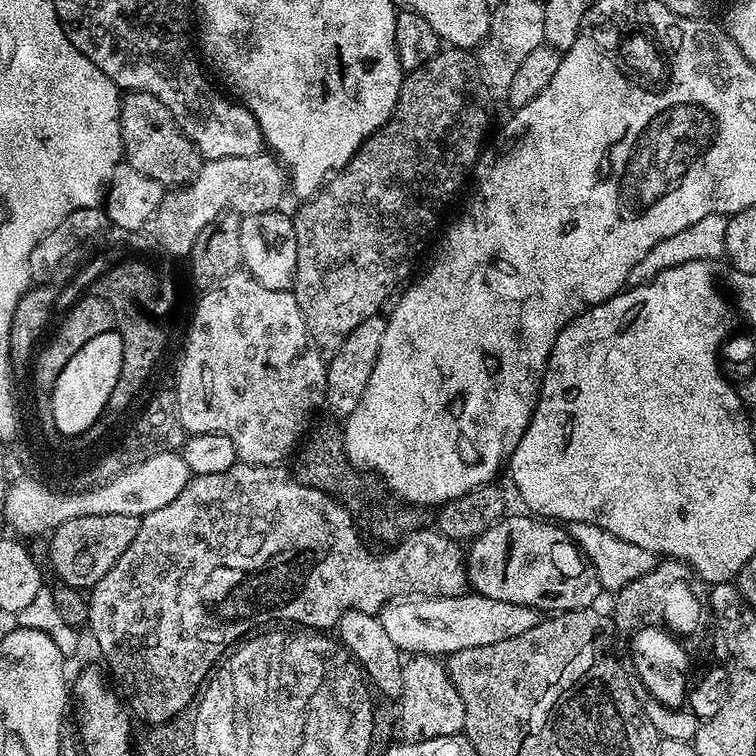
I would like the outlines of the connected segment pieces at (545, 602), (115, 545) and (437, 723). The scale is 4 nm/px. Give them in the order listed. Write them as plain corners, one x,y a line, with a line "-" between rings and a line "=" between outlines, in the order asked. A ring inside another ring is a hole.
532,514
523,515
505,515
467,545
468,583
475,595
498,602
525,604
537,610
549,608
547,611
552,614
593,607
597,603
596,571
580,555
572,537
559,523
-
543,580
556,584
556,592
539,592
=
94,514
62,522
52,529
48,544
48,560
60,579
57,581
70,588
92,589
130,546
139,525
140,517
126,514
=
416,654
402,667
404,689
400,691
400,736
404,742
458,736
464,730
464,707
458,690
448,678
447,667
437,657

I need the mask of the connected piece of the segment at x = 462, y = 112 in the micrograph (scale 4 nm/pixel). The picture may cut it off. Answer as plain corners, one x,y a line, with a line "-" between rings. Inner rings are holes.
441,47
440,52
426,62
426,66
418,66
418,70
405,75
392,119
375,129
357,147
352,161
335,173
315,196
305,199
301,203
304,205
294,212
292,225
298,258
290,291
296,296
298,310
302,310
309,340
321,353
335,353
344,344
345,338
359,324
366,322
366,318
377,315
380,307
389,303
388,295
392,291
395,293
409,279
408,271
424,239
431,234
440,211
463,186
464,179
473,175
485,147
488,92
490,88
486,77
471,51

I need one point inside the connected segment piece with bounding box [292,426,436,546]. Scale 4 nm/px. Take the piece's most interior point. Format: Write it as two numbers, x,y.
320,463

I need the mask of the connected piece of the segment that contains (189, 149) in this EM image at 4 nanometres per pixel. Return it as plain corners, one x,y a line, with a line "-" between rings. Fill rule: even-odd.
129,91
120,101
120,137
122,138
123,159
138,174
146,174
146,178
154,178
154,182
165,186
183,186
195,176
200,168
202,157
188,137
176,125
176,119
166,110
166,106
154,94

